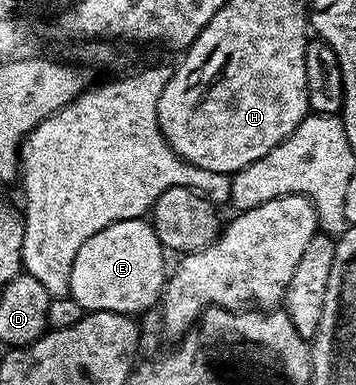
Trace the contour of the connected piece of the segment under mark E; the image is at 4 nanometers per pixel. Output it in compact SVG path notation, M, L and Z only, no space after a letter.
M144 218L111 223L86 240L74 258L70 272L70 292L86 312L116 312L135 315L159 303L168 265L162 259L166 250L151 223Z

